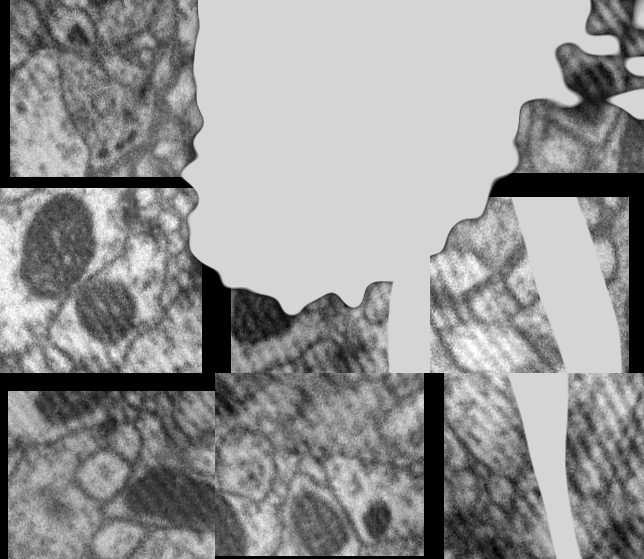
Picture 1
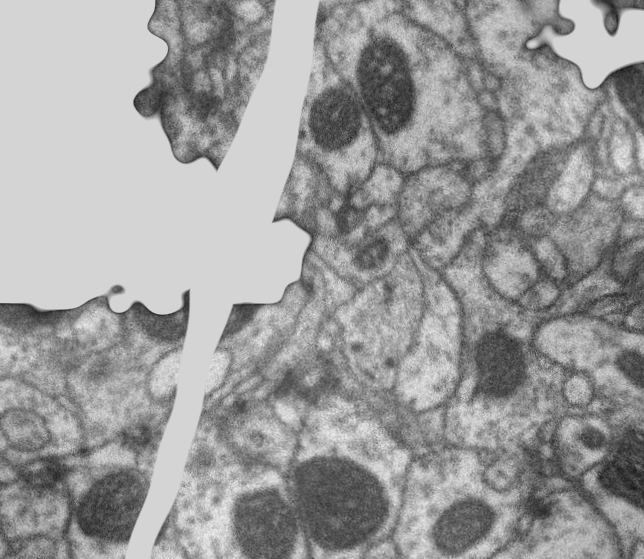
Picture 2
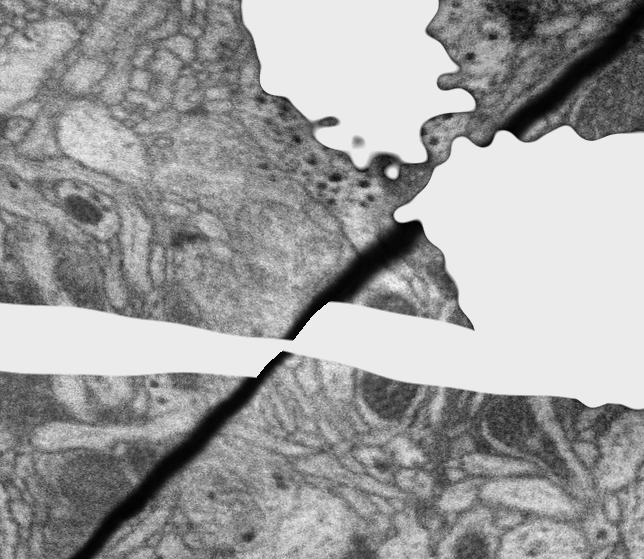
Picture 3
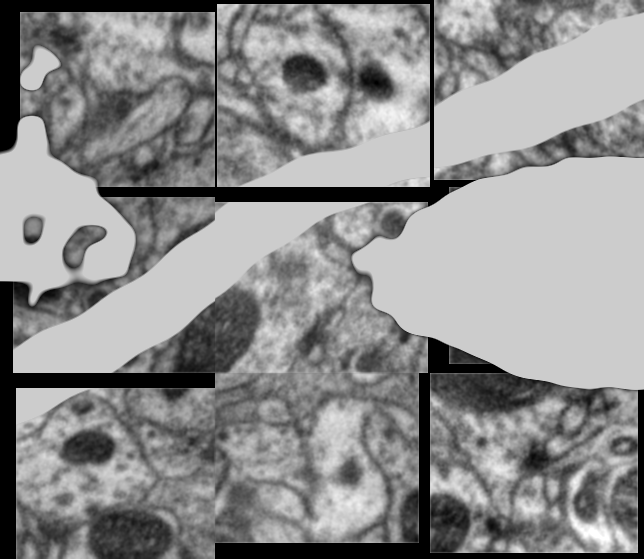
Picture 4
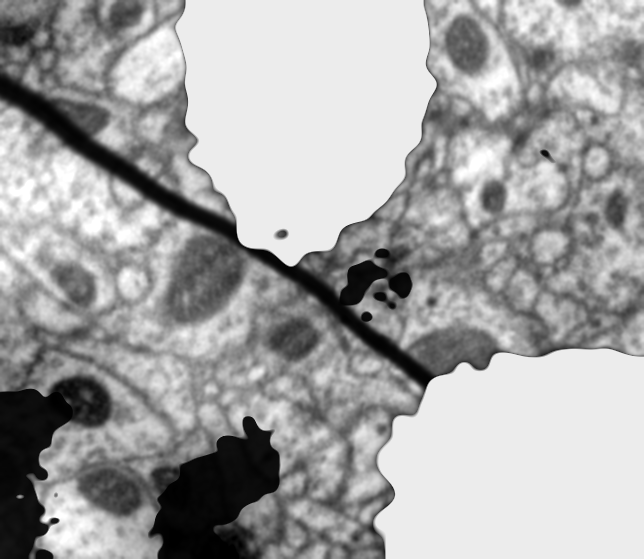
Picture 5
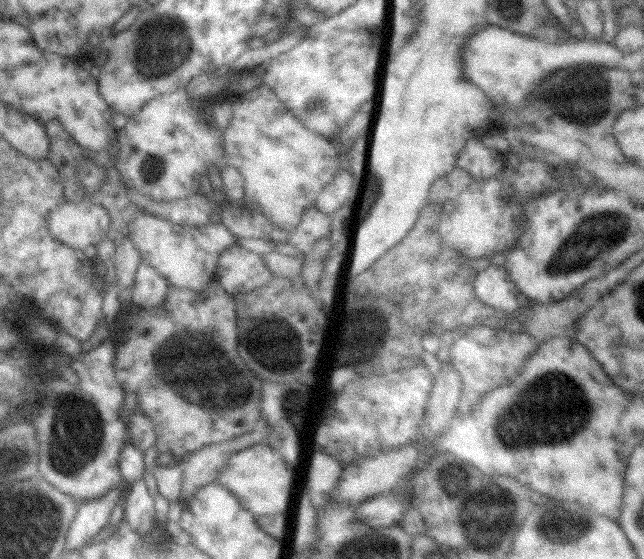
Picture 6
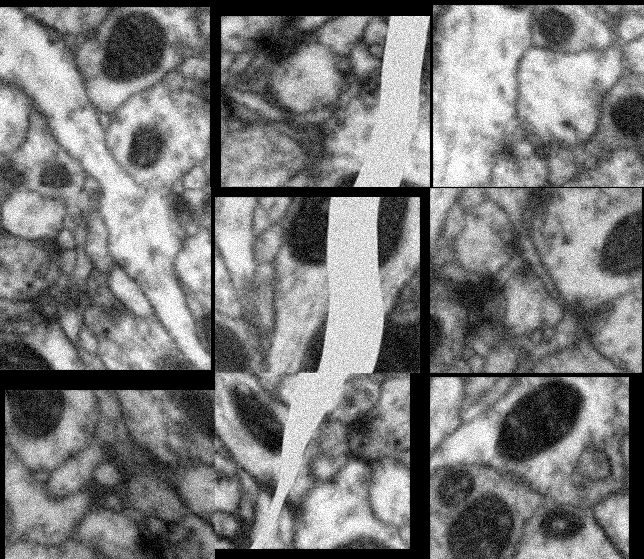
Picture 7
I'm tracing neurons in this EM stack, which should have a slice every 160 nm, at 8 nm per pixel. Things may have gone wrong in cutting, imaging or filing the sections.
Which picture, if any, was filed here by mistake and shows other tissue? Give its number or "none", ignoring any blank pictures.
3

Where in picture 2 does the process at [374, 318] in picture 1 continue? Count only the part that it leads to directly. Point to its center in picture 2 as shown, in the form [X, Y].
[508, 389]

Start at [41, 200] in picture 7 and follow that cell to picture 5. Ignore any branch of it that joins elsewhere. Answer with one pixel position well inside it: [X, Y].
[550, 244]

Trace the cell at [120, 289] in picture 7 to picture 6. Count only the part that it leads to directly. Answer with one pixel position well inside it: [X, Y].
[149, 289]

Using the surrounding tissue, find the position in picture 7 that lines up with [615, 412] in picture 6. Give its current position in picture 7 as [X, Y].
[613, 418]

